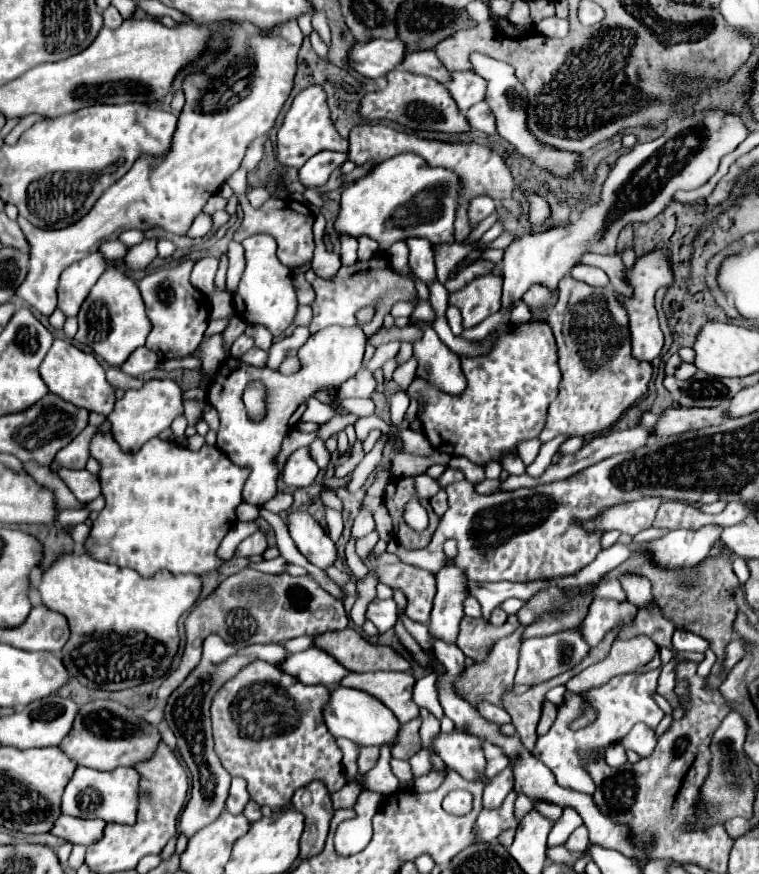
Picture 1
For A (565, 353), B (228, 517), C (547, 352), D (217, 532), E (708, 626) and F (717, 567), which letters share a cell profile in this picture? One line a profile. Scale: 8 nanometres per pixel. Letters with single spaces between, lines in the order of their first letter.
A
B D
C
E F

